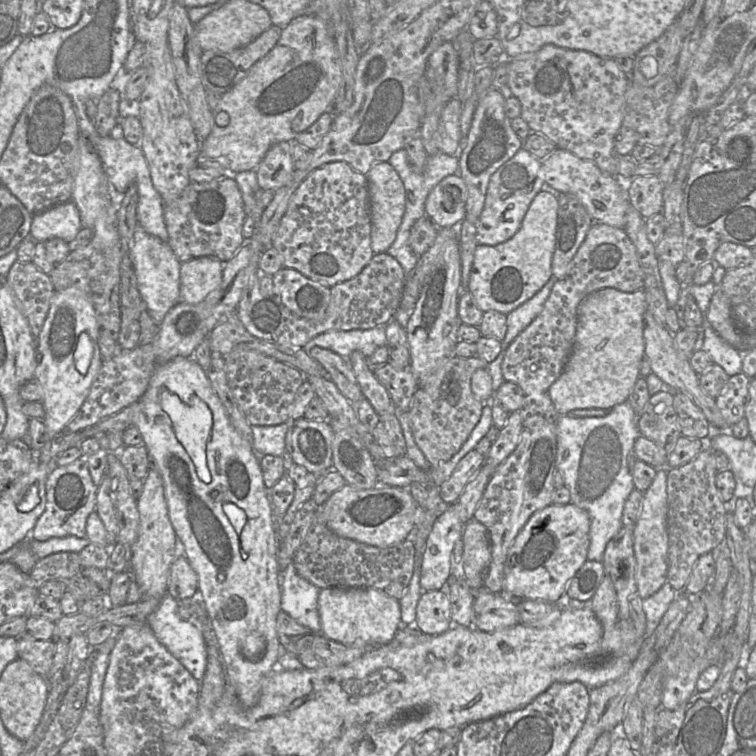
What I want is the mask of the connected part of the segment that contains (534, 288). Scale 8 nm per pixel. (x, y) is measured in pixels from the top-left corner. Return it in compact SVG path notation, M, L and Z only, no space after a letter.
M539 191L532 200L522 224L509 240L494 245L477 245L470 273L468 290L483 311L494 310L507 315L533 297L552 277L552 258L556 246L558 199L549 191Z

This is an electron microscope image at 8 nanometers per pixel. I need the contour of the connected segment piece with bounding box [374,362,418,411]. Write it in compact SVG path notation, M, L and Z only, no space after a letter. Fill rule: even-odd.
M389 362L374 368L377 379L389 392L398 411L408 411L418 388L418 380L410 367L397 370Z

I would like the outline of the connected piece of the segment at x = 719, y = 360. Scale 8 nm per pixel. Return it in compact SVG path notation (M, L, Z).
M711 325L704 329L704 341L702 349L713 359L714 363L720 365L729 375L742 372L743 353L729 345L712 328Z

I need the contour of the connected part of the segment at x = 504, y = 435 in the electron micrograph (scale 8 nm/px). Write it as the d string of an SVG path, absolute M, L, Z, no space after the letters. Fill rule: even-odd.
M511 412L499 436L491 444L485 464L492 464L495 467L501 464L517 447L523 429L520 412Z

